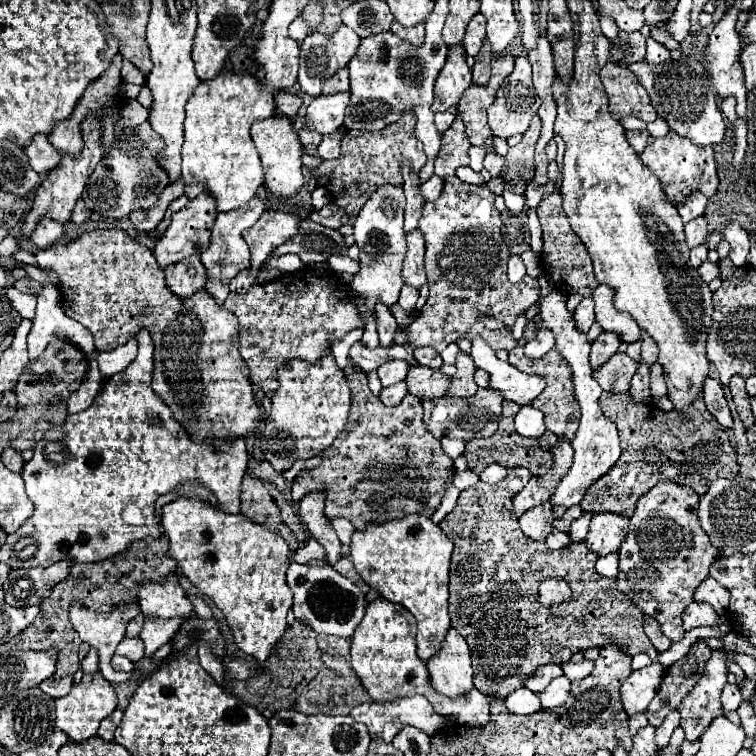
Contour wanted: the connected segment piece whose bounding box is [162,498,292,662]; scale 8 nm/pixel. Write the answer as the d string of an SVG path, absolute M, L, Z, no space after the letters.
M178 498L166 504L162 508L162 528L170 540L168 556L176 560L178 570L224 612L238 648L254 656L258 662L264 662L288 628L286 614L292 608L292 592L284 576L290 566L286 542L246 516L226 514L198 498Z

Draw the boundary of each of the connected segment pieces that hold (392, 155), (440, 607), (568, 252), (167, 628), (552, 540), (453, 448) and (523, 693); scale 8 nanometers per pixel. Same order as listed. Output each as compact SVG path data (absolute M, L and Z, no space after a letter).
M404 112L400 114L400 120L394 124L388 124L386 128L378 132L358 132L358 130L348 130L342 138L342 152L334 160L324 160L320 166L312 172L314 180L318 182L320 178L326 178L326 190L332 194L332 202L350 214L349 223L342 225L338 231L342 232L347 247L354 244L353 240L353 223L356 214L364 206L364 202L376 192L382 184L394 184L402 186L402 160L410 164L414 172L420 172L420 168L426 164L424 156L424 146L414 134L416 126L416 116L414 112Z
M404 516L386 524L368 524L366 530L352 534L350 558L366 584L376 588L382 598L402 604L418 622L418 658L428 662L450 628L448 614L448 570L452 542L428 516Z
M554 192L548 198L544 198L542 204L536 208L536 212L538 212L540 224L542 224L542 240L544 240L544 250L542 250L540 258L542 258L542 262L546 262L546 266L560 266L560 278L556 280L558 283L554 283L554 286L562 293L563 288L565 289L564 292L568 296L566 308L570 312L574 312L578 302L582 298L592 296L592 292L598 286L598 280L592 272L592 260L590 260L582 240L570 228L566 214L562 212L562 196L560 194Z
M174 618L174 620L144 620L144 628L140 632L140 640L146 646L146 658L152 658L152 654L166 642L172 640L174 632L180 626L180 620L184 618Z
M552 532L546 536L546 544L548 544L548 548L558 550L558 548L564 548L570 544L570 536L562 534L562 532Z
M442 440L442 448L444 448L444 452L452 458L452 460L456 460L458 456L462 456L462 452L464 452L464 440Z
M524 686L516 692L512 692L504 702L506 702L506 708L510 712L523 716L534 714L534 712L542 709L538 694Z

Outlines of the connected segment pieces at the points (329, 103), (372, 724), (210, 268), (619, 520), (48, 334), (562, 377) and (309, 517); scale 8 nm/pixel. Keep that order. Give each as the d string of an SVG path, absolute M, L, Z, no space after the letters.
M338 92L338 94L320 94L316 96L310 106L306 108L306 122L304 128L308 132L318 134L332 134L338 130L344 122L344 110L350 102L350 92Z
M420 694L398 698L396 702L386 704L360 704L352 708L350 716L366 724L372 738L382 736L384 742L392 742L392 736L400 732L402 724L418 726L426 734L434 734L442 728L442 716L438 716L430 702Z
M254 196L254 200L250 200L250 204L246 204L246 208L238 208L234 212L222 212L216 216L216 222L214 222L214 228L212 228L212 238L210 238L210 246L200 254L200 260L206 268L206 284L204 284L204 290L218 302L218 304L224 304L226 296L230 294L228 290L228 284L230 280L244 268L250 266L250 250L248 250L248 244L244 242L244 236L242 232L246 228L250 228L264 212L264 206L260 202L258 196Z
M594 514L584 544L598 556L614 554L628 534L628 524L630 518L620 514Z
M42 286L42 292L38 294L36 316L32 320L32 330L28 334L30 360L38 360L38 356L44 352L46 344L54 336L72 338L72 342L78 348L82 348L86 354L94 350L94 338L90 336L90 332L62 312L58 290L50 286Z
M516 346L514 350L510 350L508 362L514 364L522 372L538 374L538 376L546 378L546 388L544 388L544 392L536 400L532 400L532 406L544 412L546 428L550 432L554 432L560 440L568 440L570 442L570 436L574 436L574 432L578 428L578 416L580 416L580 412L578 412L578 402L574 400L574 392L572 392L572 384L570 384L570 368L566 368L566 362L562 360L562 356L558 356L558 350L556 348L550 350L540 360L530 360L530 358L524 356L522 346Z
M308 492L302 502L300 502L300 518L304 522L304 526L308 528L310 536L316 538L328 558L338 558L340 552L342 552L342 544L330 524L330 520L324 516L324 492Z

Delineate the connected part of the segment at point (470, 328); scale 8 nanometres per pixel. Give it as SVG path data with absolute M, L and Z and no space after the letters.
M456 118L454 124L442 134L442 148L434 162L436 174L446 174L444 190L438 200L424 204L422 218L418 220L418 230L426 240L424 264L430 296L414 322L404 328L404 332L412 348L430 346L438 354L460 336L466 336L468 340L480 336L494 350L510 350L516 346L514 338L510 336L510 326L518 314L526 312L538 302L540 294L536 278L526 276L520 284L510 284L506 278L506 260L510 254L500 236L502 220L500 212L494 208L494 194L488 190L488 186L472 186L452 178L456 168L468 166L468 148L470 140L466 136L464 124Z

